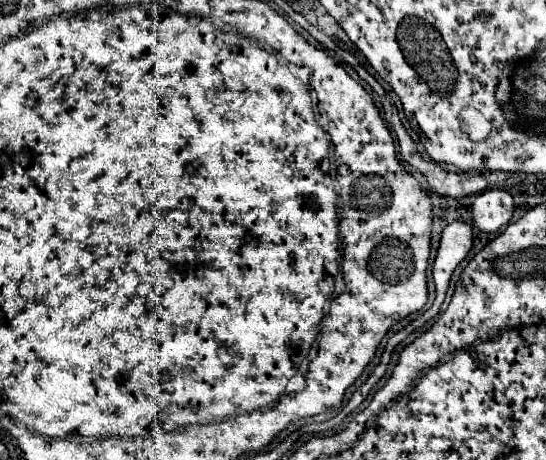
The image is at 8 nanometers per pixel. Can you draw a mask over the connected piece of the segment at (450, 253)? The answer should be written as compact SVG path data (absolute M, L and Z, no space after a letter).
M453 221L443 229L441 235L441 243L437 249L437 257L433 261L433 279L435 279L435 287L437 287L437 297L435 303L431 305L431 309L427 309L417 321L413 321L409 327L405 327L403 331L399 331L395 337L389 339L387 347L389 349L389 357L393 353L393 349L415 329L423 327L429 319L433 319L439 313L439 307L445 299L449 281L451 281L451 273L455 271L455 267L467 257L467 253L473 247L473 227L469 223L463 221Z

